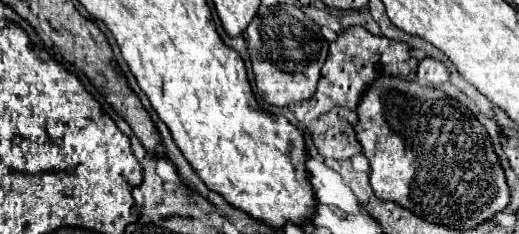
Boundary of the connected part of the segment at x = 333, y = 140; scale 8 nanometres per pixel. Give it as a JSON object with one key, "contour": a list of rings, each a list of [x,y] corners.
{"contour":[[[349,27],[343,33],[339,33],[339,37],[329,45],[329,55],[321,69],[321,79],[315,95],[293,107],[293,115],[299,123],[303,123],[309,129],[313,145],[323,157],[343,161],[363,153],[355,133],[355,125],[359,123],[357,105],[365,95],[367,87],[373,85],[379,77],[413,81],[417,75],[419,59],[413,57],[411,51],[411,45],[371,35],[365,27]]]}

